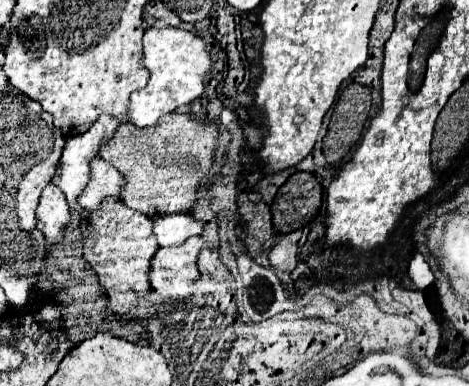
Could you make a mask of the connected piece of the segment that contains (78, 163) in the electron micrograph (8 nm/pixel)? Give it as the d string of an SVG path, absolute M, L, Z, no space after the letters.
M101 114L89 132L67 138L57 174L53 176L53 184L67 196L67 204L77 202L89 182L91 160L99 156L101 146L111 140L122 123L109 114Z

